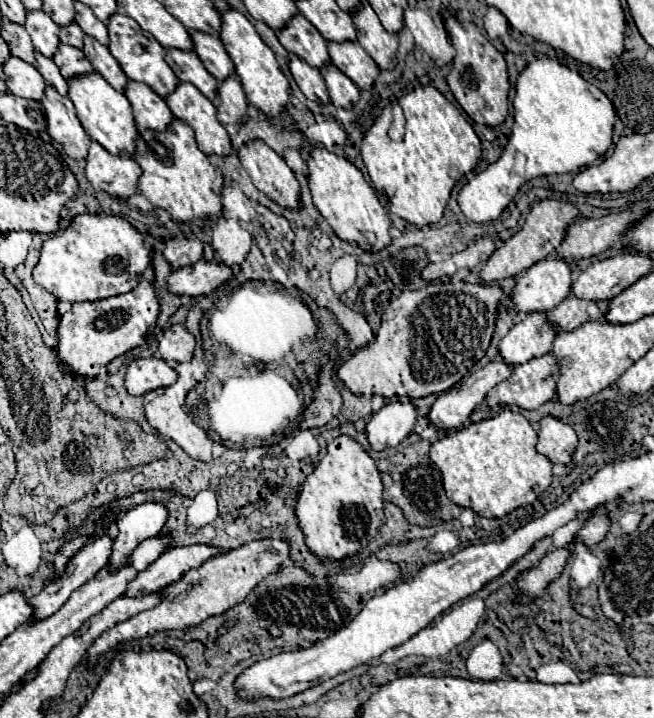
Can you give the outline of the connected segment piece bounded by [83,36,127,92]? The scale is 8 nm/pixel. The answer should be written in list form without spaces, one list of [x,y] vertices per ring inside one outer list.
[[[85,36],[85,46],[83,46],[85,56],[89,58],[89,62],[93,64],[93,68],[119,92],[123,92],[125,84],[127,84],[127,76],[121,70],[121,66],[117,64],[117,60],[111,56],[109,48],[101,42],[97,42],[93,36]]]

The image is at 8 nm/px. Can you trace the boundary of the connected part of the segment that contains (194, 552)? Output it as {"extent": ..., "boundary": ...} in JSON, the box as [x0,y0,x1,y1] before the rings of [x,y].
{"extent":[127,544,223,596],"boundary":[[[191,544],[191,546],[175,546],[169,548],[147,572],[141,572],[131,584],[127,586],[127,596],[141,596],[147,592],[157,592],[177,580],[183,578],[185,572],[199,568],[209,558],[223,554],[221,546],[207,546],[207,544]]]}

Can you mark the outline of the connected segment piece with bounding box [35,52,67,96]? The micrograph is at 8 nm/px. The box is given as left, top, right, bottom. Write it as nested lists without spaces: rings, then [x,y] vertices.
[[[35,52],[35,58],[37,58],[35,68],[41,72],[41,76],[45,78],[45,82],[51,84],[59,94],[65,96],[67,94],[67,80],[61,76],[59,68],[55,66],[55,62],[51,58],[47,58],[47,56],[43,56],[41,52]]]

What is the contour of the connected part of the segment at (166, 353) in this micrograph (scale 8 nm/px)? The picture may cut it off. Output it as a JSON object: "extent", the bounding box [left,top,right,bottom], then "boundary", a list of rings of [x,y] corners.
{"extent":[157,324,195,362],"boundary":[[[173,324],[163,332],[157,352],[167,362],[189,362],[195,354],[195,336],[183,324]]]}

